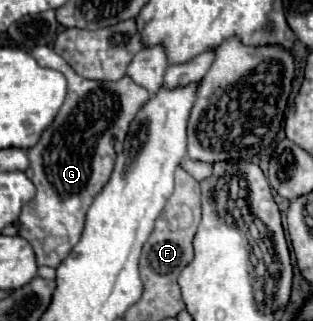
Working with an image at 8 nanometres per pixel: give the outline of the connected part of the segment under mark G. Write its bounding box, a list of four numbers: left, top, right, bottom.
[16,46,150,268]

